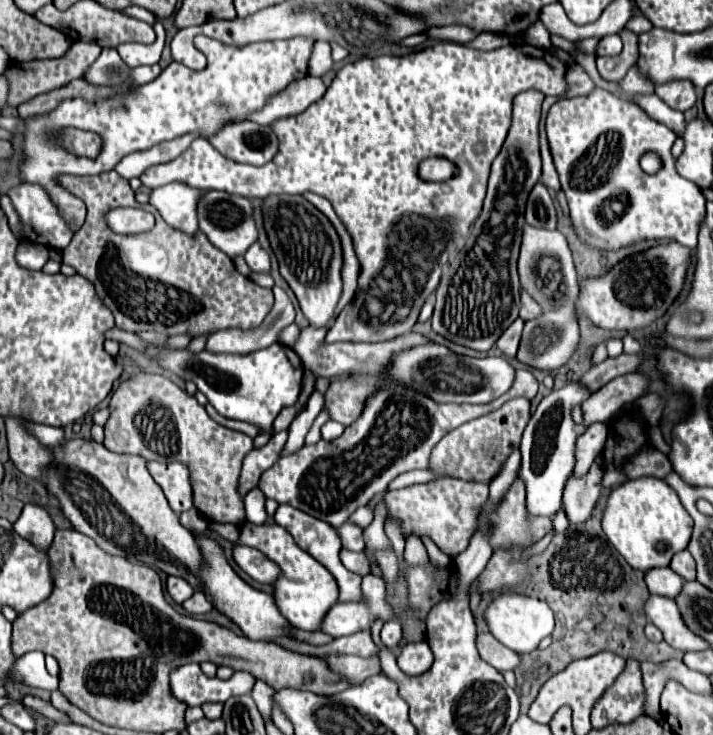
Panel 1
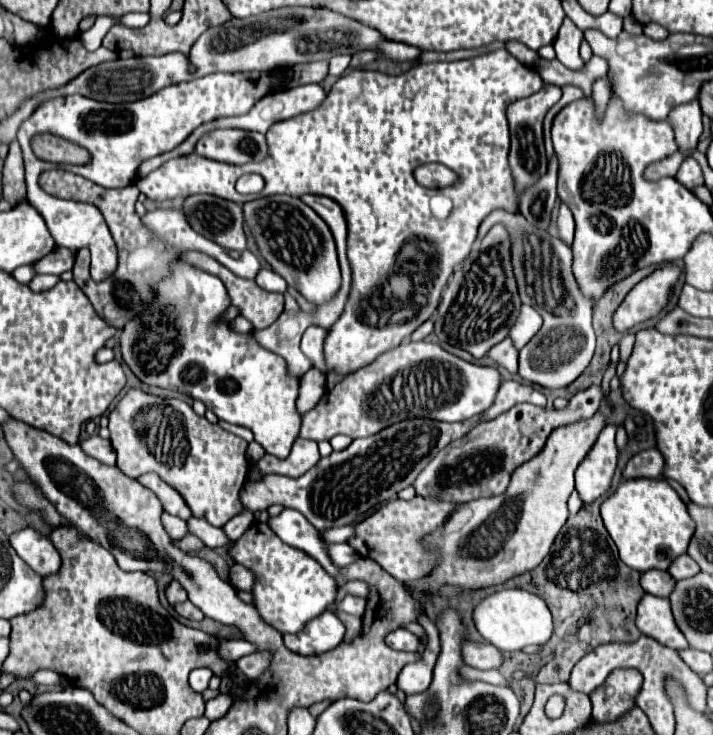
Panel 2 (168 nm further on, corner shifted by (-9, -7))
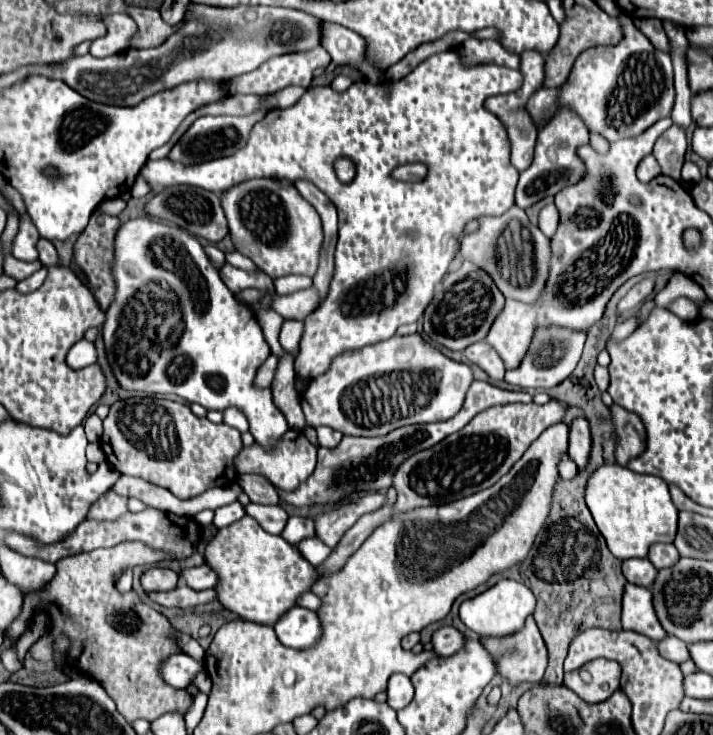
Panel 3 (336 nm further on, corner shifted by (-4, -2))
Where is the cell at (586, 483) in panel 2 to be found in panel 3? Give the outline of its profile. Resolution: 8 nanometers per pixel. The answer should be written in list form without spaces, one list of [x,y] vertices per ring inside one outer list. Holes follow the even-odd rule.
[[[575,419],[571,423],[571,437],[569,437],[569,457],[575,461],[575,465],[583,471],[589,465],[591,455],[591,427],[587,419]]]

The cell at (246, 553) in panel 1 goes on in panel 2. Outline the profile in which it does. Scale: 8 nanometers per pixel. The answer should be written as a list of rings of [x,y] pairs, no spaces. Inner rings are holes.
[[[234,564],[234,566],[230,568],[228,582],[234,584],[236,590],[246,590],[246,592],[250,592],[250,590],[252,590],[252,584],[254,584],[254,574],[252,574],[250,570],[246,570],[244,566]]]

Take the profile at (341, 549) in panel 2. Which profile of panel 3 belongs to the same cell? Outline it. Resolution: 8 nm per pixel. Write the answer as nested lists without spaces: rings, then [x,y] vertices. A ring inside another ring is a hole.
[[[317,537],[303,539],[301,543],[297,543],[297,549],[315,567],[319,567],[331,555],[331,547],[325,547],[325,543],[321,539],[317,539]]]

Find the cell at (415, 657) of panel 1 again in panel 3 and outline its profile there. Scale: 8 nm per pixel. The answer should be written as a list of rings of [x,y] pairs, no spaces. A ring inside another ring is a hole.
[[[393,673],[391,679],[389,679],[389,687],[387,687],[387,703],[395,711],[399,711],[411,699],[413,699],[413,683],[411,683],[411,677],[407,677],[403,673]]]

